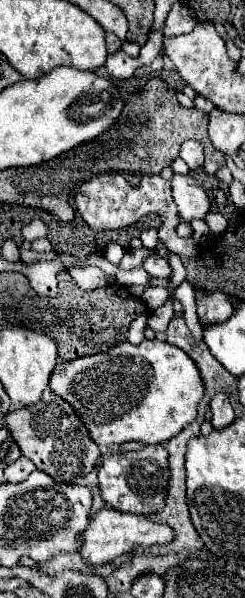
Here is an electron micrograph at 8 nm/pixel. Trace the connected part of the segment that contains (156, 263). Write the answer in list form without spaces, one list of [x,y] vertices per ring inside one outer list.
[[[152,254],[144,260],[142,264],[144,270],[148,270],[148,274],[154,274],[154,278],[170,278],[172,276],[172,268],[168,264],[168,260],[164,260],[158,254]]]

